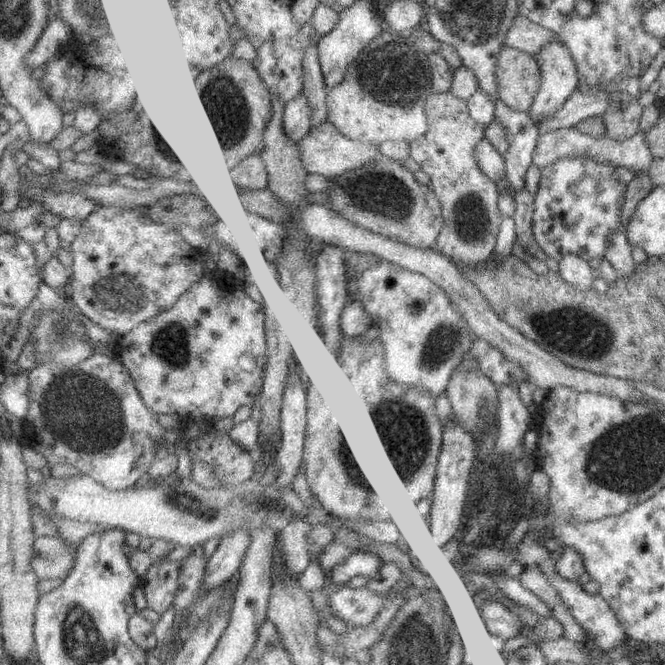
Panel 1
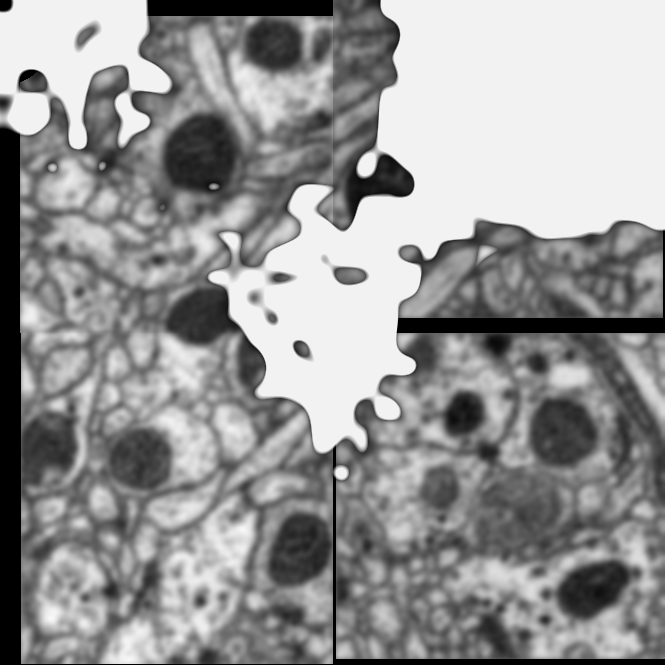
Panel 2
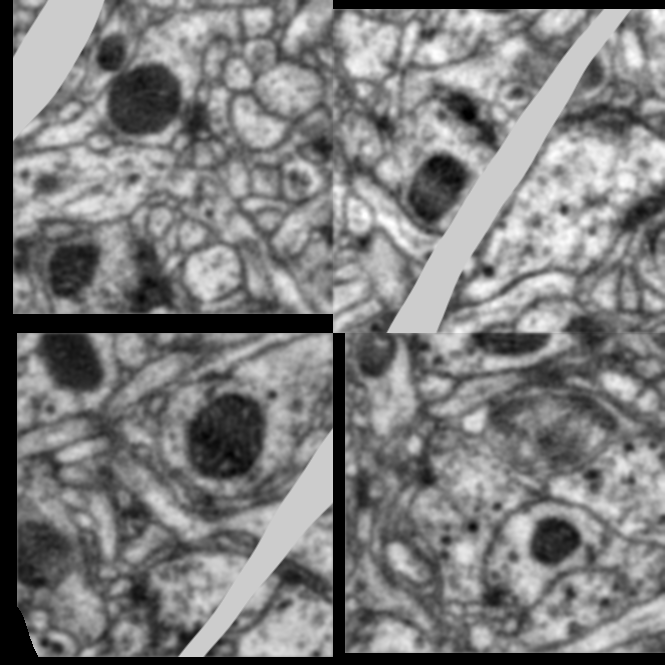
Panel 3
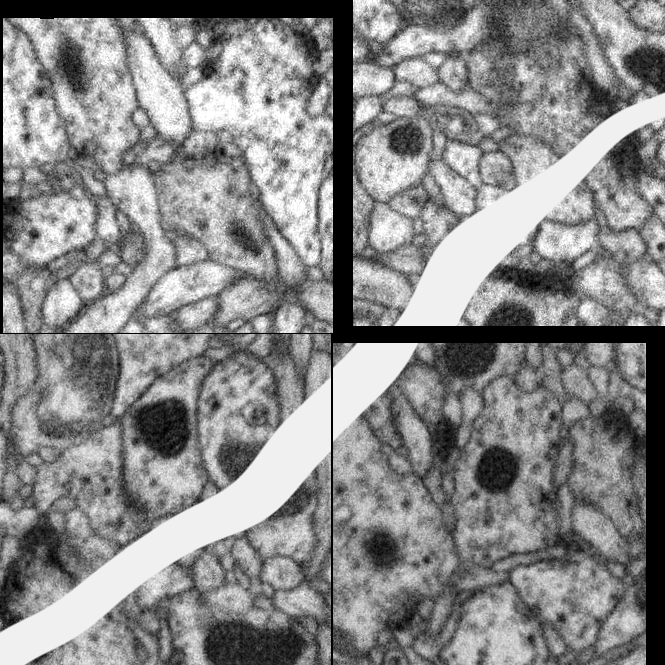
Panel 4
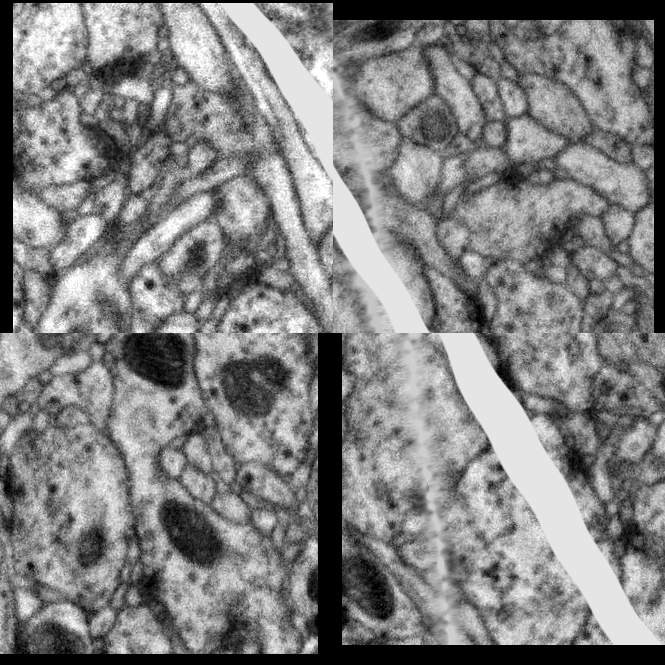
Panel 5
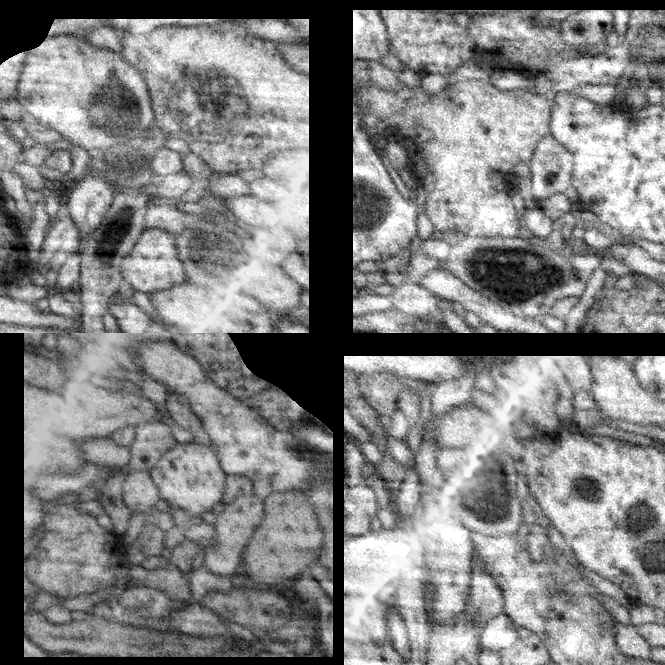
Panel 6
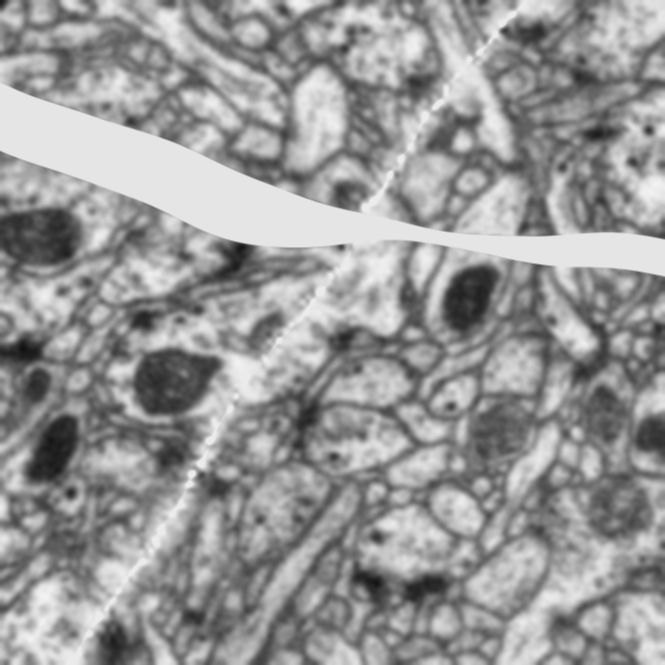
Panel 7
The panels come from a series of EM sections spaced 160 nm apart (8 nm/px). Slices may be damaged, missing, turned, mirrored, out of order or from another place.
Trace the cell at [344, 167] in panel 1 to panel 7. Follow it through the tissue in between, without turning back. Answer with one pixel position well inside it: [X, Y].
[419, 470]

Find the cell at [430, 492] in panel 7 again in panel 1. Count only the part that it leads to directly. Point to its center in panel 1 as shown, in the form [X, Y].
[558, 78]

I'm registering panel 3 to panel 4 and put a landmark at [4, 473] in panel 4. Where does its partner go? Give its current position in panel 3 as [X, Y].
[434, 404]

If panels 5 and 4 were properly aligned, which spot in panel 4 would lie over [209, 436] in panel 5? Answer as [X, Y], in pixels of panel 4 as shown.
[230, 543]

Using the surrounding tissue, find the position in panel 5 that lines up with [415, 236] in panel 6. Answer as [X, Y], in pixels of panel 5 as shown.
[291, 482]

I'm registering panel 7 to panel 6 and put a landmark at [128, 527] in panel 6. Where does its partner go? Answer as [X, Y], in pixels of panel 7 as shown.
[413, 604]

